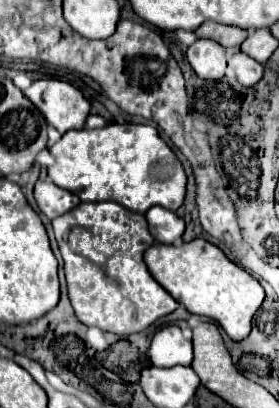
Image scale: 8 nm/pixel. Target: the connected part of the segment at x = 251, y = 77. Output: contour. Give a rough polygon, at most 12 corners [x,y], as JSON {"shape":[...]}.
{"shape":[[243,52],[229,58],[229,68],[245,88],[263,78],[263,66]]}

